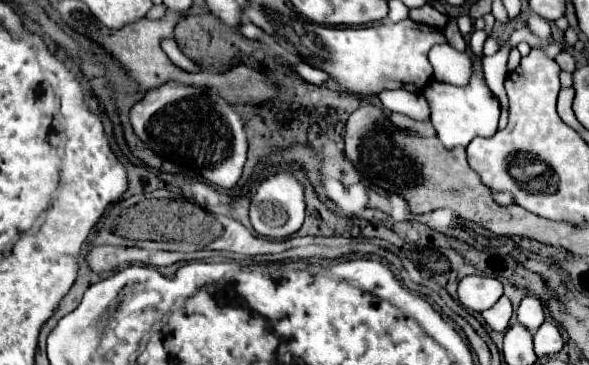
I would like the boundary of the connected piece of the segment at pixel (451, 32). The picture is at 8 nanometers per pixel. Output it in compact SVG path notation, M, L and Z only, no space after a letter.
M449 16L449 22L447 28L445 29L444 33L448 40L448 43L451 44L454 48L459 51L465 51L467 48L467 44L462 37L459 29L457 28L457 23L454 17Z

